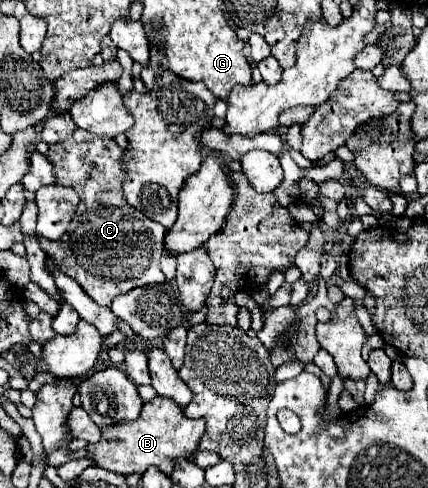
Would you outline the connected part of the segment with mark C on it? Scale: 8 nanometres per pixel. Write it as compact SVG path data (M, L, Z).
M75 129L71 137L49 145L49 155L47 155L47 159L55 167L53 169L57 177L55 183L73 187L79 193L81 203L77 207L77 225L69 227L59 241L39 239L39 245L47 253L47 257L57 265L57 269L73 277L83 287L83 291L99 305L111 305L111 301L117 295L125 295L135 287L165 281L165 275L159 267L159 259L165 251L165 227L151 221L149 217L145 217L141 211L133 209L125 201L123 189L121 189L125 179L123 155L125 151L113 139L97 137L93 133L85 133L83 129Z

